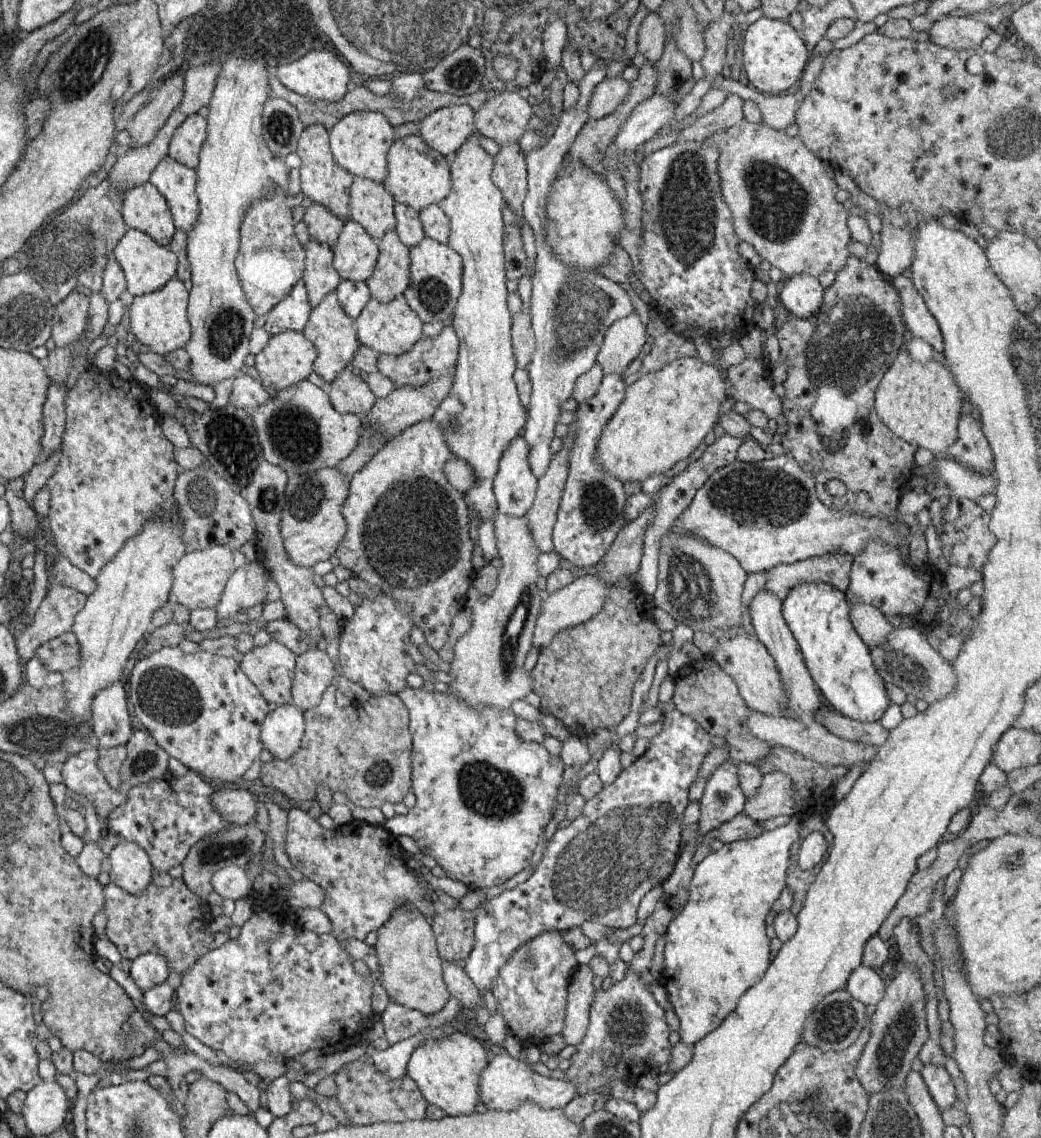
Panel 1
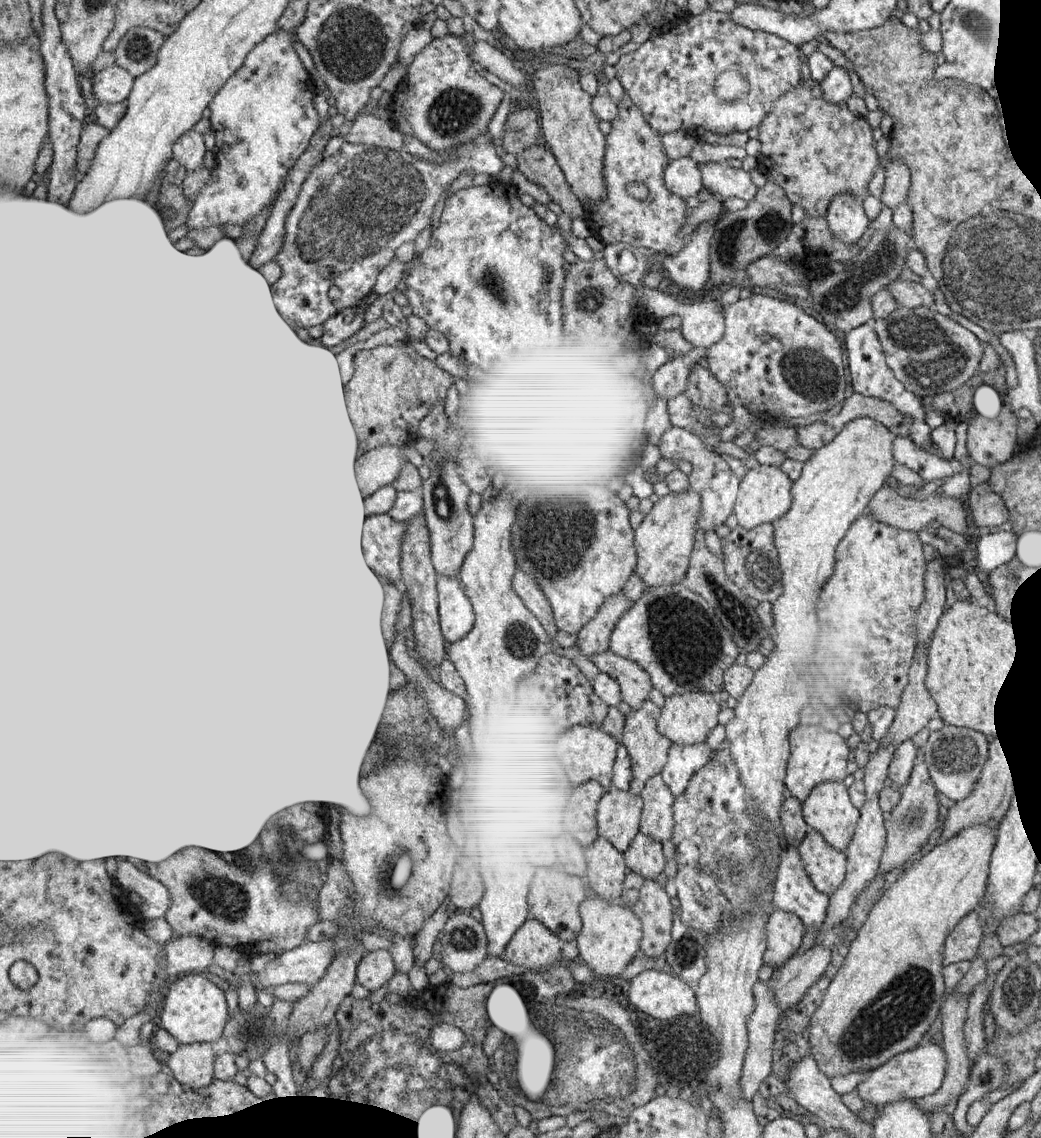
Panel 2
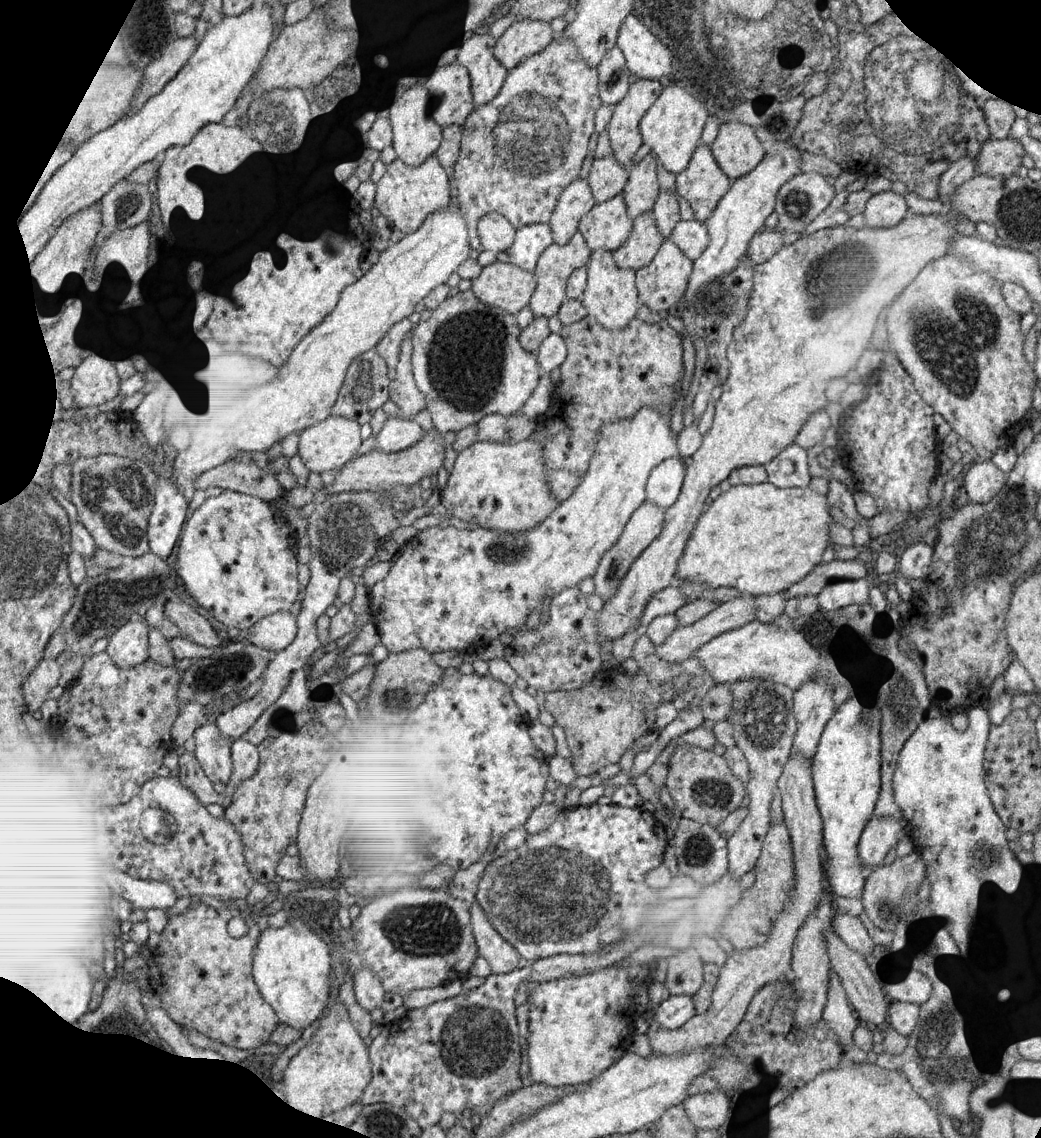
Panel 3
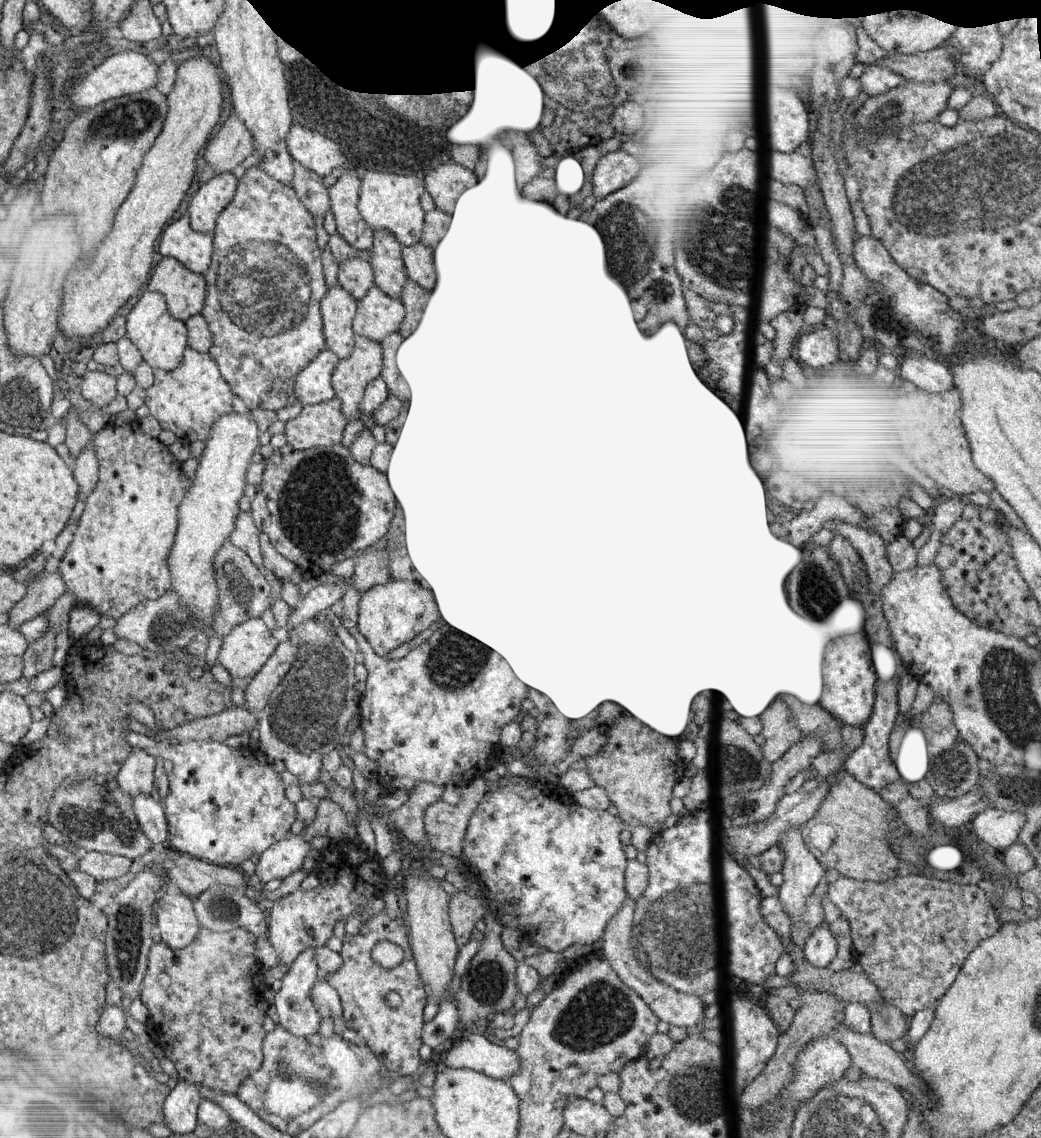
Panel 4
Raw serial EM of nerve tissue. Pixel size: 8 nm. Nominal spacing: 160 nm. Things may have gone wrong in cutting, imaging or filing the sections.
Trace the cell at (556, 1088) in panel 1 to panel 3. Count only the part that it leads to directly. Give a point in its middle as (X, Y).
(331, 1072)

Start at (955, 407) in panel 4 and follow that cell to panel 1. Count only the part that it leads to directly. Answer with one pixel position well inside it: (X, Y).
(917, 401)

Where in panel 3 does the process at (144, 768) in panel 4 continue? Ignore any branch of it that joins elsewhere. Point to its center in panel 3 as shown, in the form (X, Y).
(303, 392)

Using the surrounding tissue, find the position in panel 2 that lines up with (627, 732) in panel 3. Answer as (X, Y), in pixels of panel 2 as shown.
(360, 386)

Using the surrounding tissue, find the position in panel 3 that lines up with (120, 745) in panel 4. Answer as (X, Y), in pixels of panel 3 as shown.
(175, 457)

